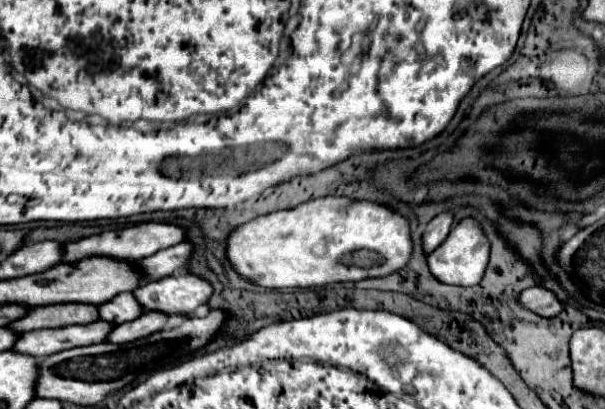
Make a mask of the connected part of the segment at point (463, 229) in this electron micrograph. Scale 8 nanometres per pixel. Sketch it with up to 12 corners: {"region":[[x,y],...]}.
{"region":[[463,218],[427,256],[443,284],[475,286],[491,244],[481,222]]}

